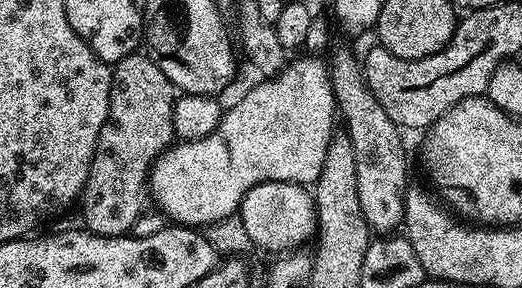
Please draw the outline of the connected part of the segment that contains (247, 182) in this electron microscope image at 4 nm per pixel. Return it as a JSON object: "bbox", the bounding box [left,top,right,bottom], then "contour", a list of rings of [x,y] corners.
{"bbox":[150,57,334,229],"contour":[[[320,57],[312,63],[312,67],[316,71],[304,71],[308,67],[308,63],[304,59],[296,59],[285,65],[284,68],[279,71],[277,75],[265,78],[260,81],[257,87],[252,87],[232,108],[225,110],[220,117],[220,127],[216,130],[214,135],[211,135],[209,139],[199,139],[193,143],[187,141],[177,142],[175,145],[168,148],[163,155],[157,159],[156,164],[152,166],[152,173],[150,176],[150,199],[154,204],[157,203],[160,206],[160,211],[164,215],[169,215],[173,224],[190,227],[193,229],[204,229],[209,225],[215,225],[221,221],[227,220],[229,217],[237,214],[239,205],[244,199],[244,194],[254,185],[259,183],[269,183],[270,181],[278,181],[279,183],[298,183],[301,185],[315,184],[316,178],[322,173],[322,161],[326,161],[326,149],[328,143],[332,139],[334,134],[334,128],[332,128],[332,115],[334,119],[334,100],[332,97],[331,86],[325,80],[329,78],[330,71],[324,63],[320,60]]]}

